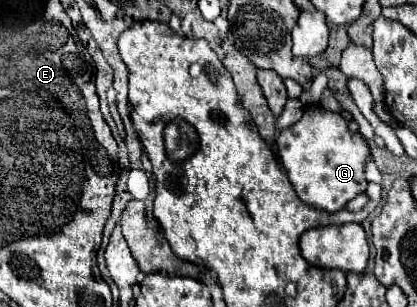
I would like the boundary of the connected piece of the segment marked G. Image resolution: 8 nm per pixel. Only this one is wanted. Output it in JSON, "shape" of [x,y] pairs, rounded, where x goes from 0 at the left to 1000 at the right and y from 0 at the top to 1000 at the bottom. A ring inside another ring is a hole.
{"shape":[[[741,342],[707,407],[669,427],[664,492],[712,642],[736,668],[803,694],[880,616],[875,537],[890,518],[890,479],[866,433],[837,427],[827,381],[813,368]]]}

